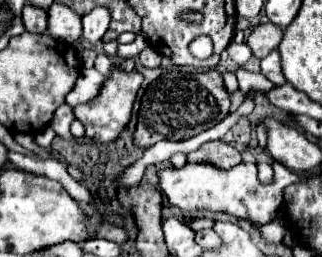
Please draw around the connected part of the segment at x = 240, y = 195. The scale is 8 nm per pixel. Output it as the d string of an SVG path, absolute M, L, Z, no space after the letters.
M186 163L184 167L176 169L158 169L158 185L168 197L170 203L178 205L186 211L186 221L192 219L192 213L196 209L210 209L210 211L224 211L238 219L252 221L256 225L270 223L280 217L282 213L282 189L290 183L306 181L304 173L294 173L286 169L284 165L276 163L276 175L270 185L260 185L256 177L256 165L254 163L240 163L228 171L216 169L214 165L206 163Z

